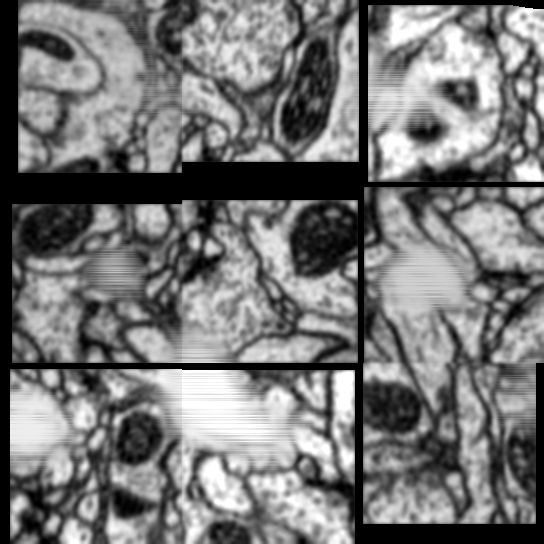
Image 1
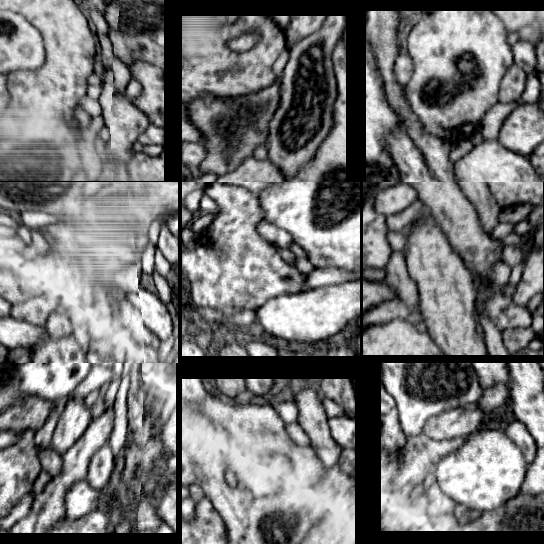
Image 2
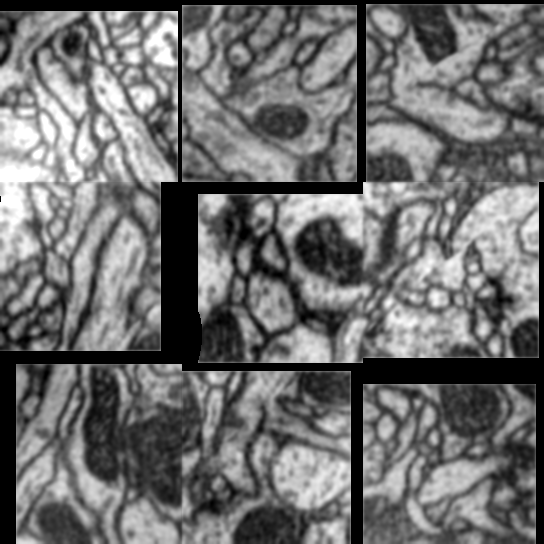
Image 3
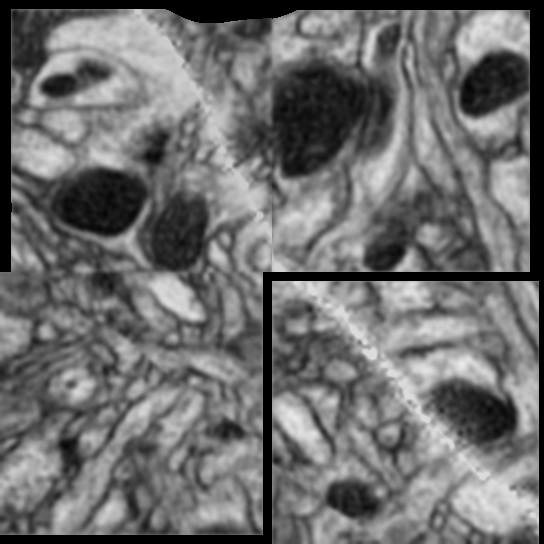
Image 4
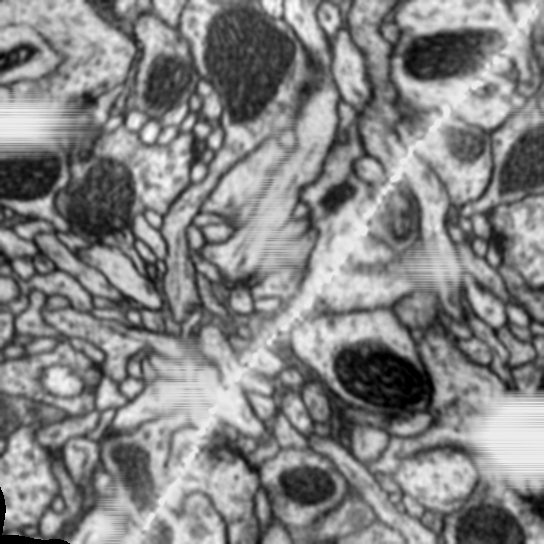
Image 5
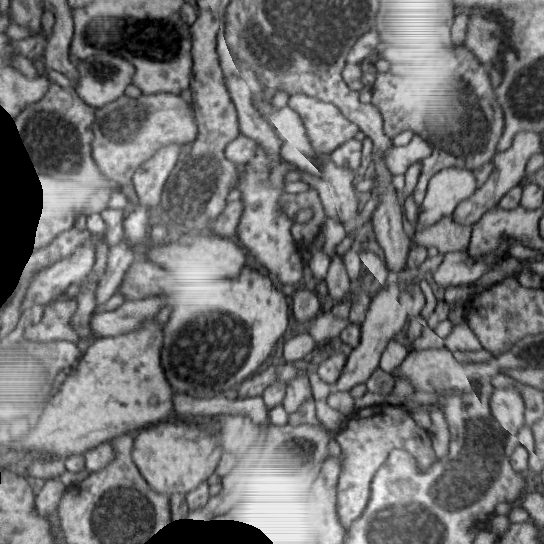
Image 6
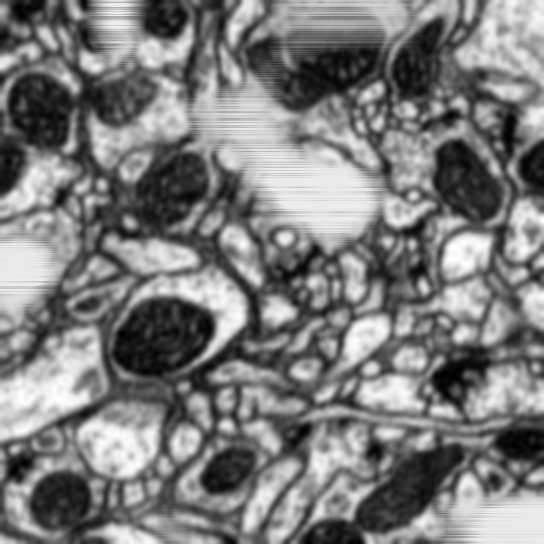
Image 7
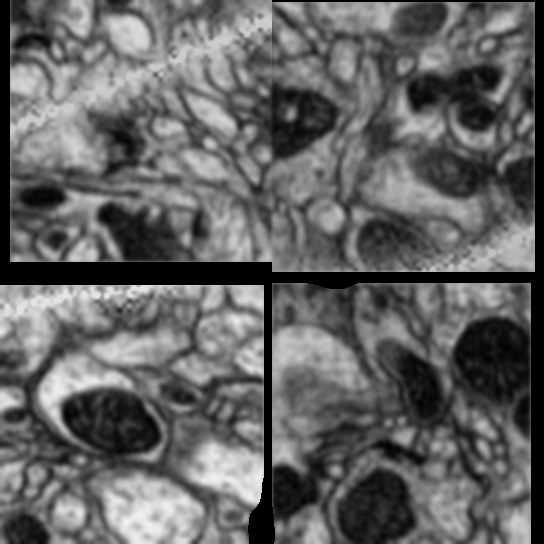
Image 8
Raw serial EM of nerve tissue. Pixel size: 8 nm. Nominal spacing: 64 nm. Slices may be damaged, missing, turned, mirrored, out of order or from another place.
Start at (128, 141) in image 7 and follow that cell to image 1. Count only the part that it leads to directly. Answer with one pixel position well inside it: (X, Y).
(506, 249)

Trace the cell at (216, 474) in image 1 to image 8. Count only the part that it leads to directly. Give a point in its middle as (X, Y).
(209, 113)

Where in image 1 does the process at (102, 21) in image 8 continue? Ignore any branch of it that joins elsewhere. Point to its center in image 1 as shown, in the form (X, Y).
(147, 340)

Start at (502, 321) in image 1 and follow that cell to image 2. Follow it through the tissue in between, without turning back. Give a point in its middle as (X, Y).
(510, 254)

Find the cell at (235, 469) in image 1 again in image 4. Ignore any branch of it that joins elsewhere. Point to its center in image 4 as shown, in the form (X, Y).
(328, 421)

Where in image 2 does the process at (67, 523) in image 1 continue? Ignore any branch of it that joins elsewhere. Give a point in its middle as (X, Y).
(80, 501)

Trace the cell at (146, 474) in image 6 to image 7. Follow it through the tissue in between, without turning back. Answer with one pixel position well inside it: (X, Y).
(122, 440)

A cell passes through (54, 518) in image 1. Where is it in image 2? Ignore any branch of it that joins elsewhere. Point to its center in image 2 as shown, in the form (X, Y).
(53, 463)

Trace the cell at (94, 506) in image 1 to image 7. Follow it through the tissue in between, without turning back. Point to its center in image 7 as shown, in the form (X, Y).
(443, 502)

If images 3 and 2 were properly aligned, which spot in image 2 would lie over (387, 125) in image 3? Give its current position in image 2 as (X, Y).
(401, 324)

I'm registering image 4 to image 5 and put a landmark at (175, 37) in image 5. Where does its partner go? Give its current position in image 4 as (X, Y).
(248, 97)

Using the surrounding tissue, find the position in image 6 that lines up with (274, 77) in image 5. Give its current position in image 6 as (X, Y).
(287, 38)

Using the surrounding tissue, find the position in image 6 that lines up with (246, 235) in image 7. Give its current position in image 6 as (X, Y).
(270, 218)

